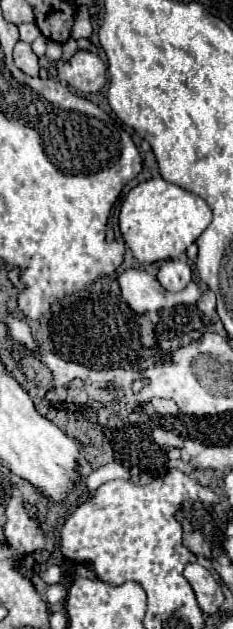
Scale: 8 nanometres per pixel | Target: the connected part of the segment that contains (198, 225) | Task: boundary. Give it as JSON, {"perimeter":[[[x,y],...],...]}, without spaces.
{"perimeter":[[[150,178],[136,184],[124,198],[118,224],[124,236],[126,246],[132,250],[138,262],[158,262],[178,258],[186,248],[196,242],[196,238],[206,230],[212,220],[212,210],[208,204],[176,184],[166,182],[164,178]]]}

